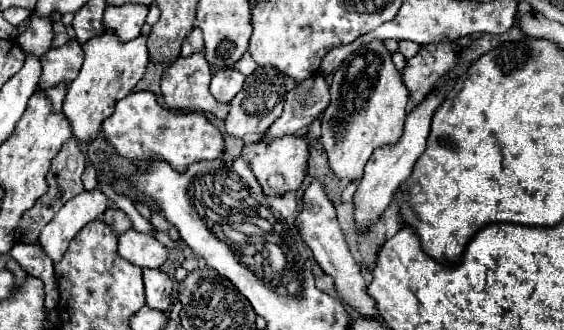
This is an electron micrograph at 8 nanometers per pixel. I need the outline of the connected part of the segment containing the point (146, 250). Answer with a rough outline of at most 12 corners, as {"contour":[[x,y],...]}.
{"contour":[[132,228],[118,254],[140,268],[160,268],[166,246]]}

